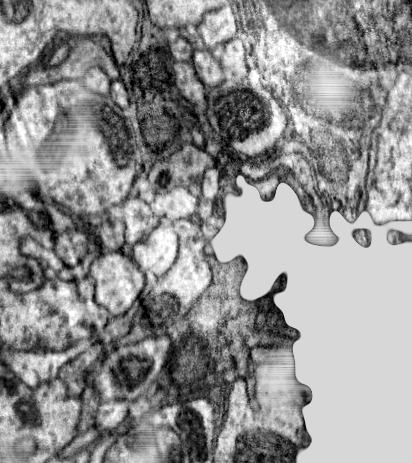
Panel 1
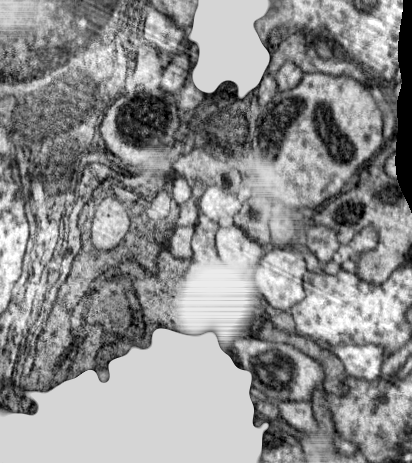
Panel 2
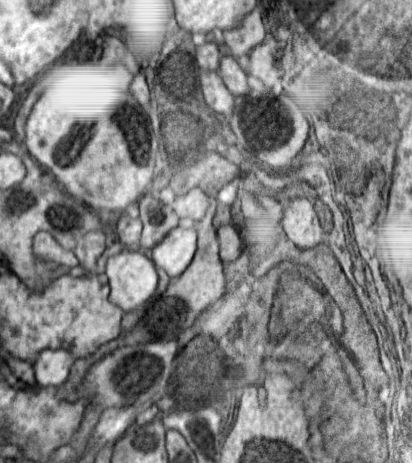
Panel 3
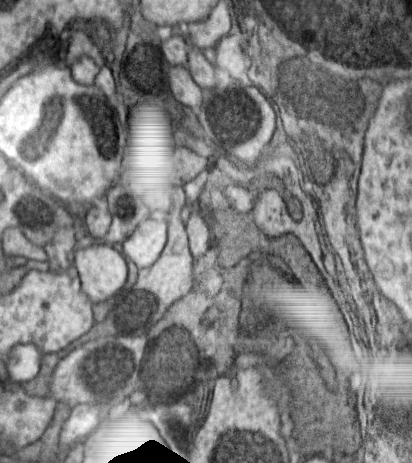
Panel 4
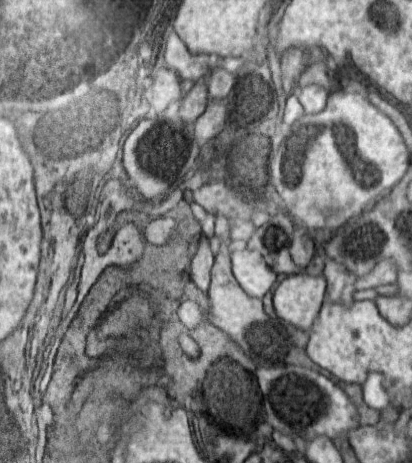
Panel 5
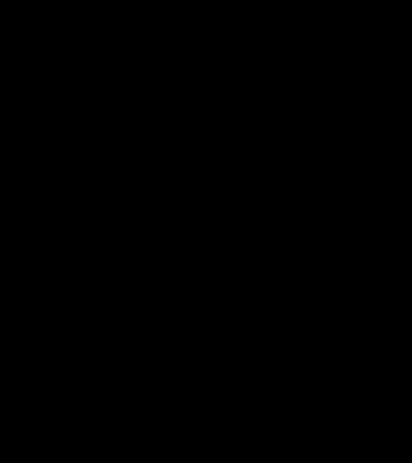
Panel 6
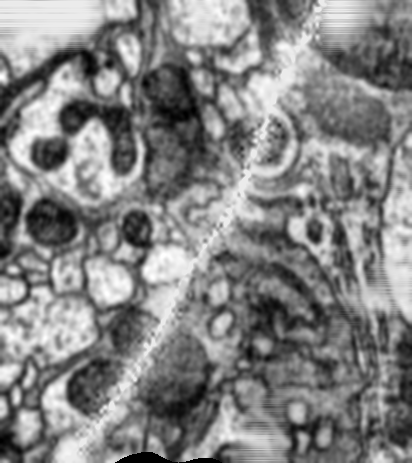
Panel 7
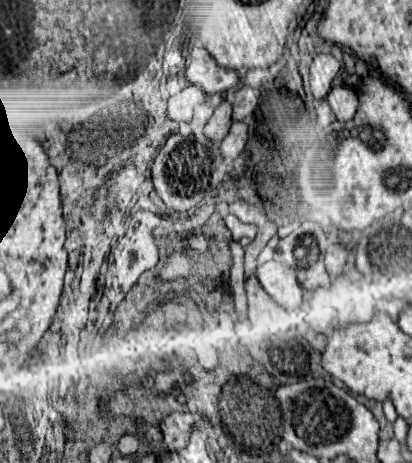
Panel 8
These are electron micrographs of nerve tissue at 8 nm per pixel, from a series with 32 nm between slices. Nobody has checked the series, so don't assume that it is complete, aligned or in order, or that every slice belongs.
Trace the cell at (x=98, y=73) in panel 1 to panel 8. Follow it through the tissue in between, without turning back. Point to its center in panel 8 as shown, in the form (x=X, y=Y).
(x=342, y=102)

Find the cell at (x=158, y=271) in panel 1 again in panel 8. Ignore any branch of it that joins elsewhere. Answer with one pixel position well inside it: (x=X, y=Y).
(x=279, y=282)

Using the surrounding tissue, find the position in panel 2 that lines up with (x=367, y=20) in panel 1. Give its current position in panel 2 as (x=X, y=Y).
(x=13, y=34)

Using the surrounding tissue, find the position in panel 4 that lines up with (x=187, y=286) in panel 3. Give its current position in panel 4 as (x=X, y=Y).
(x=158, y=278)

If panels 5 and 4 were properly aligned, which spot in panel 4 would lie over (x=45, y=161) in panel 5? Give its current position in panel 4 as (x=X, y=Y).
(x=352, y=127)

